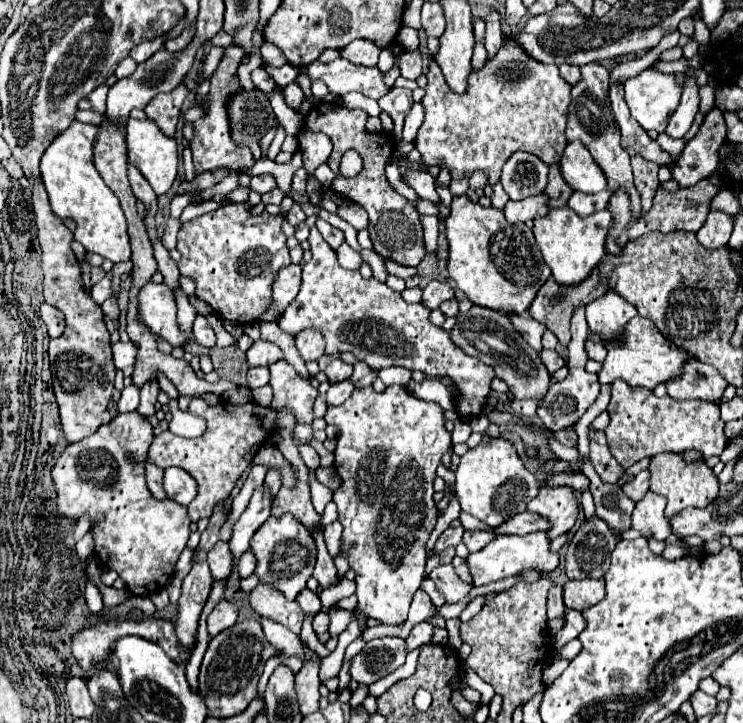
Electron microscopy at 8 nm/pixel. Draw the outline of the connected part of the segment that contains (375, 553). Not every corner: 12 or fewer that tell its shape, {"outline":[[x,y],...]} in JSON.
{"outline":[[356,389],[334,503],[358,605],[320,665],[338,675],[358,613],[404,625],[452,451],[438,403]]}

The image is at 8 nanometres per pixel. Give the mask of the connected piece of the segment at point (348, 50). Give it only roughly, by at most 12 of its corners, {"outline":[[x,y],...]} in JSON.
{"outline":[[358,39],[340,49],[354,65],[376,67],[380,47]]}

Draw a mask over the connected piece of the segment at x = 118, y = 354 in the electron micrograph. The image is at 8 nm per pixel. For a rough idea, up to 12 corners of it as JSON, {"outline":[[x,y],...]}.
{"outline":[[134,343],[112,345],[114,365],[124,377],[134,371],[138,347]]}

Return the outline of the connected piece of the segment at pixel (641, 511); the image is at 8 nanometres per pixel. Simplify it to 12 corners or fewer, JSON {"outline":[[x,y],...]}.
{"outline":[[648,491],[636,503],[632,529],[666,541],[666,499]]}

